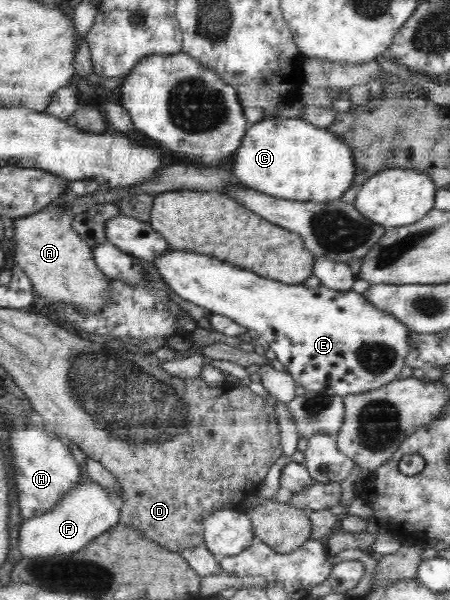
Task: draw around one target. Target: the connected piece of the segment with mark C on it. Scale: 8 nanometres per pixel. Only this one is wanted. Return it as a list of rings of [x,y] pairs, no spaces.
[[[277,116],[247,127],[231,171],[244,186],[266,195],[327,203],[341,198],[353,186],[356,161],[352,148],[328,129],[312,125],[303,118]]]

